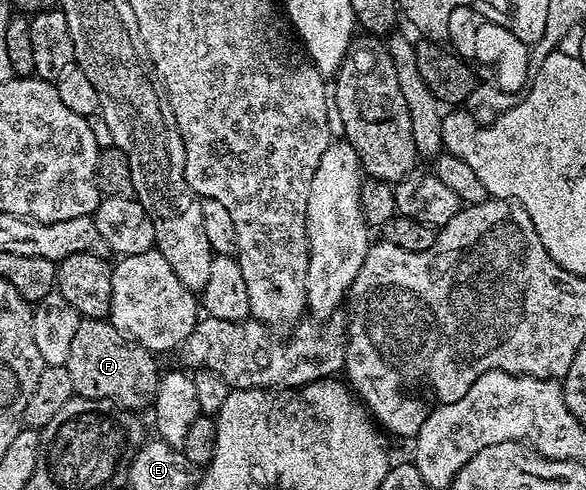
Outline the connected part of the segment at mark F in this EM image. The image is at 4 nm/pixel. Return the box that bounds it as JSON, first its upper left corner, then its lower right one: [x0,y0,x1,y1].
[66,318,161,409]

